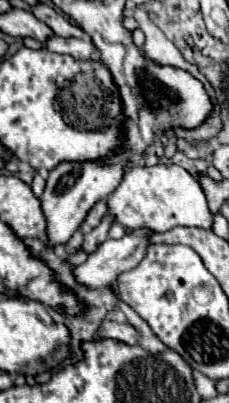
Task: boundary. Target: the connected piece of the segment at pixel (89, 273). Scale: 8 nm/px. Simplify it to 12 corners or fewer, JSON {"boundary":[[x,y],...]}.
{"boundary":[[127,230],[105,240],[75,278],[89,288],[113,284],[145,258],[153,234]]}

